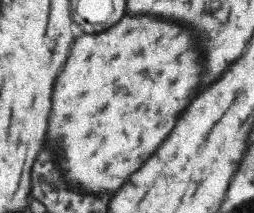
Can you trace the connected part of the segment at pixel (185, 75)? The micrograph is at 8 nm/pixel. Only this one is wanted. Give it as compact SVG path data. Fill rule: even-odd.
M125 16L99 34L77 37L54 84L51 122L44 143L53 154L57 152L59 164L55 165L69 189L95 197L113 196L169 136L177 114L199 94L199 80L201 54L191 32L181 26L149 16Z

